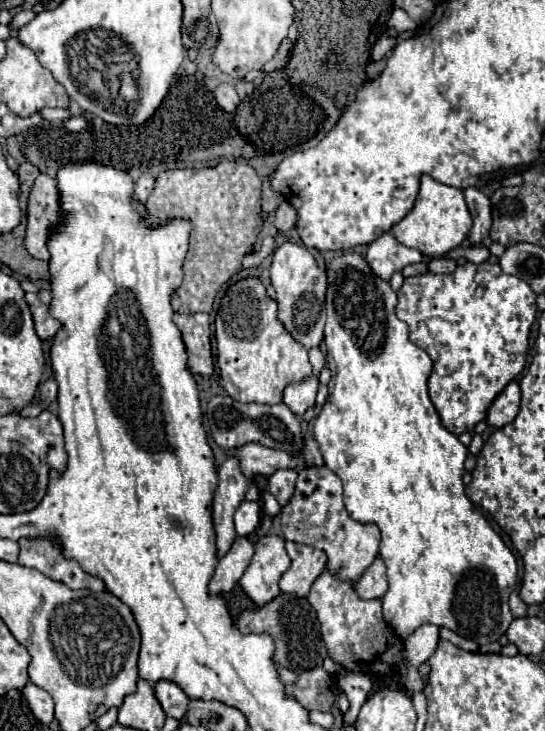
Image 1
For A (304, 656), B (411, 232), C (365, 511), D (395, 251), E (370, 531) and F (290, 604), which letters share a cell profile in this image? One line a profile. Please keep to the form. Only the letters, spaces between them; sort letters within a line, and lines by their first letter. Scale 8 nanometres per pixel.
A F
B
C
D
E

